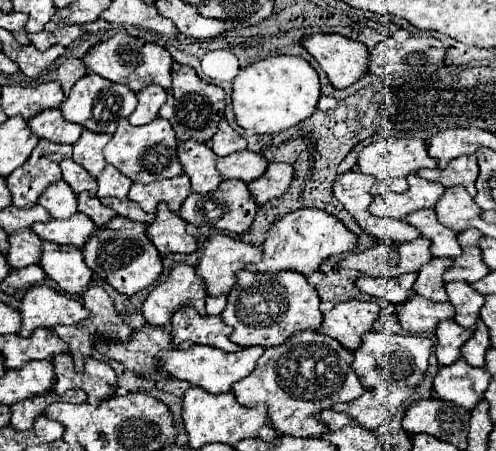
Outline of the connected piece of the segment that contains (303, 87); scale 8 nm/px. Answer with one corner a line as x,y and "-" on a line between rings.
273,56
273,58
253,62
247,68
239,70
239,76
233,80
231,100
233,100
233,112
235,112
237,124
243,130
253,132
253,134
275,134
309,118
315,112
319,96
321,96
319,76
307,60
299,56

